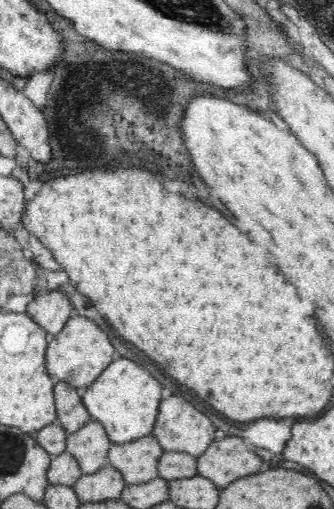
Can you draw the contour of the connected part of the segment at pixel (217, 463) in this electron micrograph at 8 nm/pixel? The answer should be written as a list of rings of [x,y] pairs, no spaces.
[[[229,433],[219,441],[212,441],[205,447],[204,453],[197,456],[197,471],[199,476],[212,480],[218,489],[222,490],[229,482],[247,477],[250,473],[258,473],[262,459],[250,450],[246,441],[242,441],[238,433]]]

